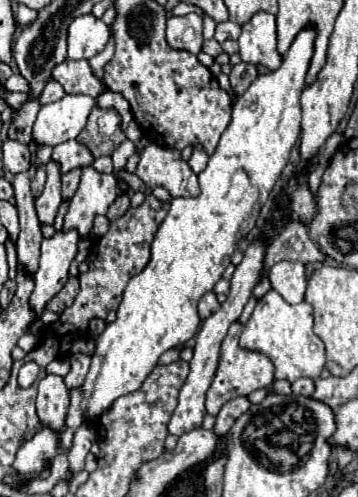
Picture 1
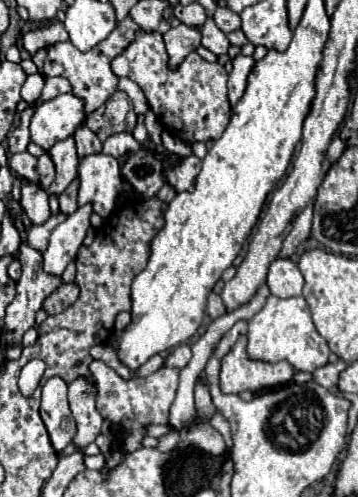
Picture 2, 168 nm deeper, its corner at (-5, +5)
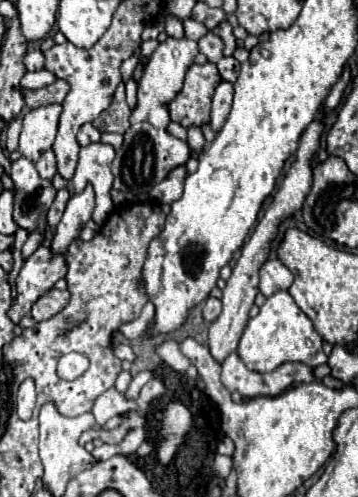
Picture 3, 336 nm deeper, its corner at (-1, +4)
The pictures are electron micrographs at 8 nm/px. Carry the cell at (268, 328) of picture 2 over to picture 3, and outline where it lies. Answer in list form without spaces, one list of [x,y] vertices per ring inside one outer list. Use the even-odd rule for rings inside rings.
[[[278,291],[266,299],[266,303],[260,307],[260,313],[248,321],[236,353],[240,355],[244,365],[256,373],[274,371],[286,361],[300,361],[310,367],[324,365],[328,361],[322,351],[322,337],[316,333],[312,321],[294,303],[288,291]]]

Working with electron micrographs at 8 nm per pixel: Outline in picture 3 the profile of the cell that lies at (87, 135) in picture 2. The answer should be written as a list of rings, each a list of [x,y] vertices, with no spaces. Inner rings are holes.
[[[84,123],[78,131],[78,143],[86,145],[86,143],[96,143],[96,141],[100,141],[100,131],[92,123]]]

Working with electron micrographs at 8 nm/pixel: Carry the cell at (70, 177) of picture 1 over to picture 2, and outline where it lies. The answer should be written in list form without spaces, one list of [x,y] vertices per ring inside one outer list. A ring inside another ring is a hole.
[[[74,178],[70,182],[70,186],[66,188],[66,192],[60,194],[58,202],[60,202],[60,212],[64,214],[72,214],[78,206],[76,206],[76,196],[78,196],[78,178]]]

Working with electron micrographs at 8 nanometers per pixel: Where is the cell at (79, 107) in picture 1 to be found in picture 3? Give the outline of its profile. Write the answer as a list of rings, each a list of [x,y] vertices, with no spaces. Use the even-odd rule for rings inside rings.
[[[46,105],[32,109],[24,115],[20,145],[18,145],[22,157],[36,163],[42,157],[42,153],[52,147],[60,113],[62,113],[62,105]]]

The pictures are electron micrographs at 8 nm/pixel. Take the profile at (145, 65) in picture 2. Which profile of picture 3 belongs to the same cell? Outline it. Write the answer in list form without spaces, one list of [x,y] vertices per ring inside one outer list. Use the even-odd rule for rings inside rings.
[[[194,63],[186,73],[186,81],[180,95],[168,107],[172,121],[184,127],[200,127],[202,123],[210,121],[210,101],[220,81],[222,79],[214,63]]]

